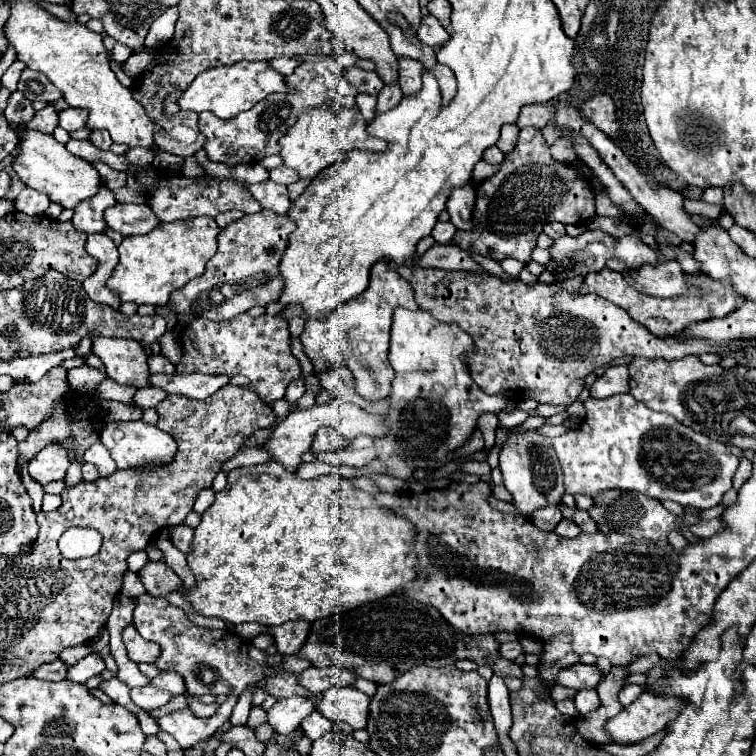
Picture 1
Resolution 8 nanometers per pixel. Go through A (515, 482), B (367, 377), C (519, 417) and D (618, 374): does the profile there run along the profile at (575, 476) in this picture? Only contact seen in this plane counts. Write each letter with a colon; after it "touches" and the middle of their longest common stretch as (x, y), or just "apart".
A: touches (559, 464)
B: apart
C: apart
D: touches (608, 396)

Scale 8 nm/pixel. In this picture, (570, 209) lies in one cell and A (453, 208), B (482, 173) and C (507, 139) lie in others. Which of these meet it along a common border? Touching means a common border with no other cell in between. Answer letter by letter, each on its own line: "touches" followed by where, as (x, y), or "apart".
A: touches (471, 213)
B: touches (488, 176)
C: touches (515, 145)

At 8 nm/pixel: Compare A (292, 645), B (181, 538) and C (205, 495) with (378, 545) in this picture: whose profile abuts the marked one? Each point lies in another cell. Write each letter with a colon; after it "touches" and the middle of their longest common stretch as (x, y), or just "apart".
A: touches (290, 620)
B: touches (191, 541)
C: touches (211, 504)

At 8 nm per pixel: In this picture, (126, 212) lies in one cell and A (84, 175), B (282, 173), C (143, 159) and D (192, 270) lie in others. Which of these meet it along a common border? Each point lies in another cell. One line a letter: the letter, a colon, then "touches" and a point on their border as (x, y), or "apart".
A: apart
B: apart
C: apart
D: touches (143, 234)

